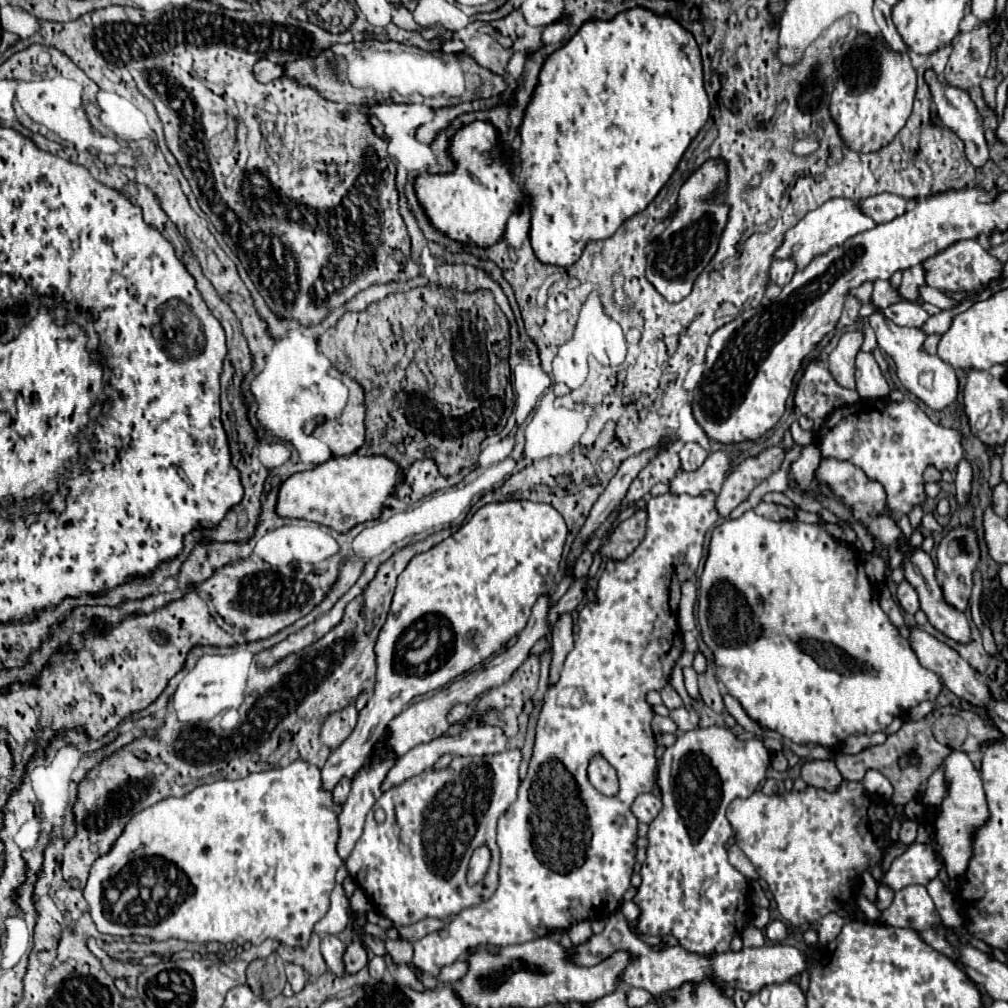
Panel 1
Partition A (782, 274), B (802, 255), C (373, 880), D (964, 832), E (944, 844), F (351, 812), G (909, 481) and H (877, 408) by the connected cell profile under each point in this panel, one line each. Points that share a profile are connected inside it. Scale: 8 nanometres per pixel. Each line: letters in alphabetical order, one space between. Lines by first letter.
A
B
C
D E
F
G H

